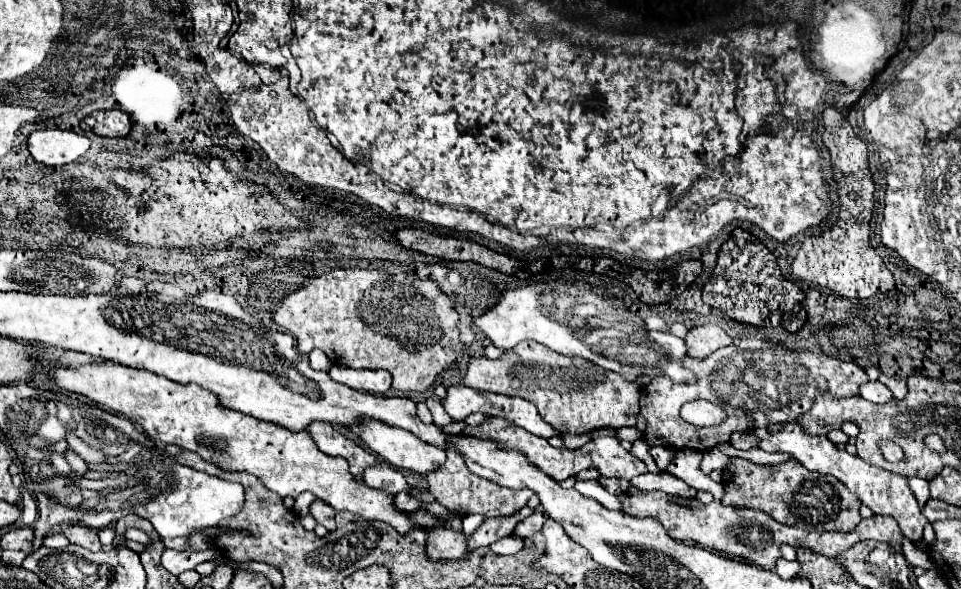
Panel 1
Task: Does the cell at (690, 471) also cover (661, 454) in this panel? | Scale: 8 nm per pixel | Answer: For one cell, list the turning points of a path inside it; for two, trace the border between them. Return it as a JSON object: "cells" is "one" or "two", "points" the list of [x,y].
{"cells":"two","points":[[666,470],[666,467],[668,467],[670,463],[672,463],[672,461],[675,459],[676,450]]}

